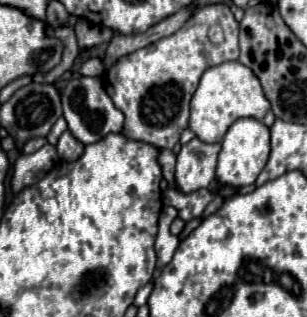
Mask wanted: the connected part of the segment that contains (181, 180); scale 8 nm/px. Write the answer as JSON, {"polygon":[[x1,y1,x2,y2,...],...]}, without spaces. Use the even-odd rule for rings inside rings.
{"polygon":[[197,137,183,145,177,155,175,169,177,189,181,193,191,193,207,187,215,179,219,151,221,143,203,143]]}

